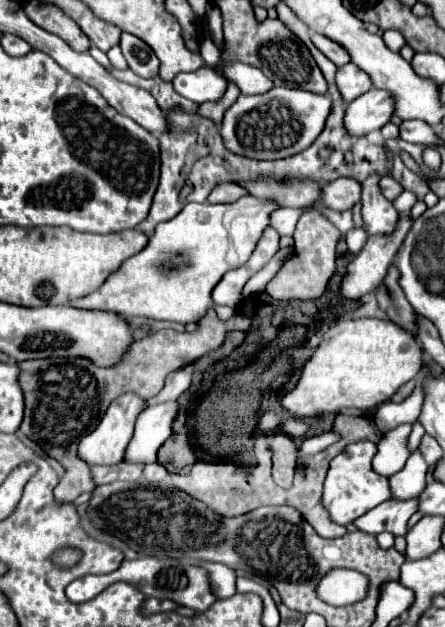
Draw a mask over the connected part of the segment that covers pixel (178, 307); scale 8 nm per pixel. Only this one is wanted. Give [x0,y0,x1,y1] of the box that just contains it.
[72,195,278,325]

